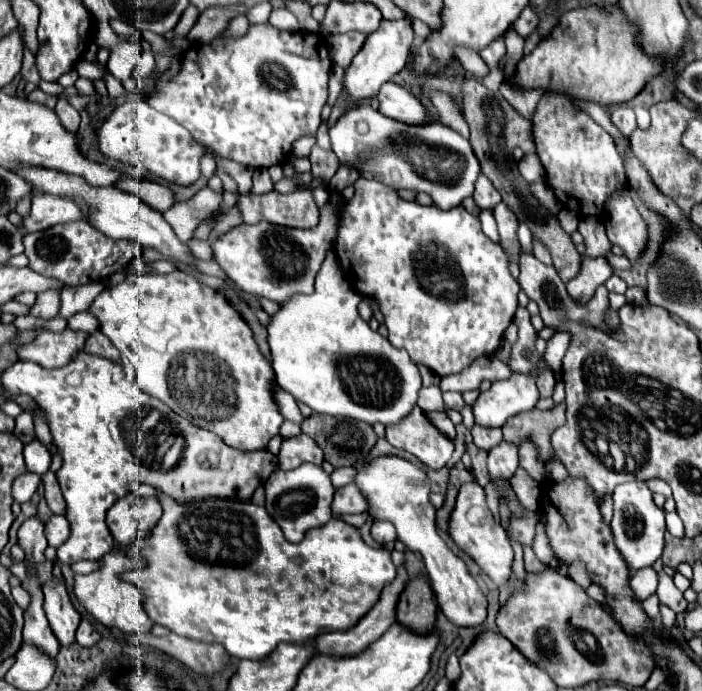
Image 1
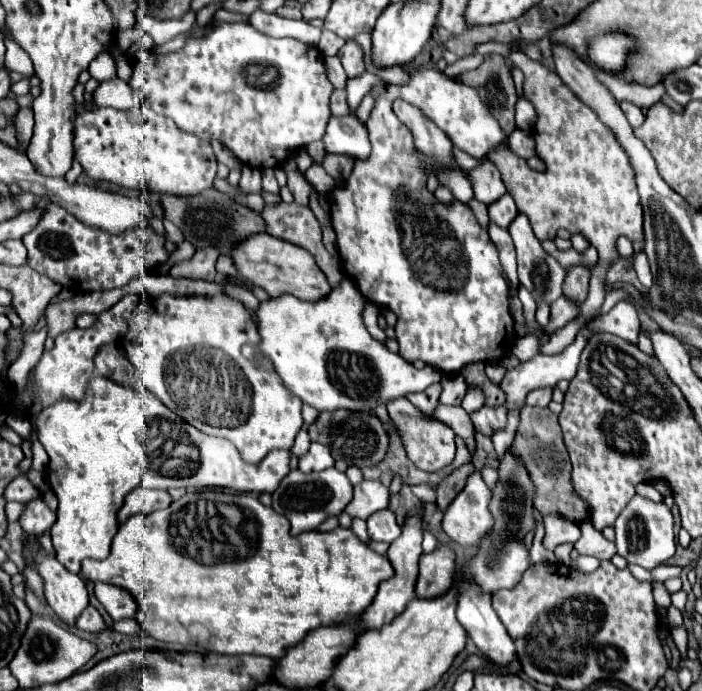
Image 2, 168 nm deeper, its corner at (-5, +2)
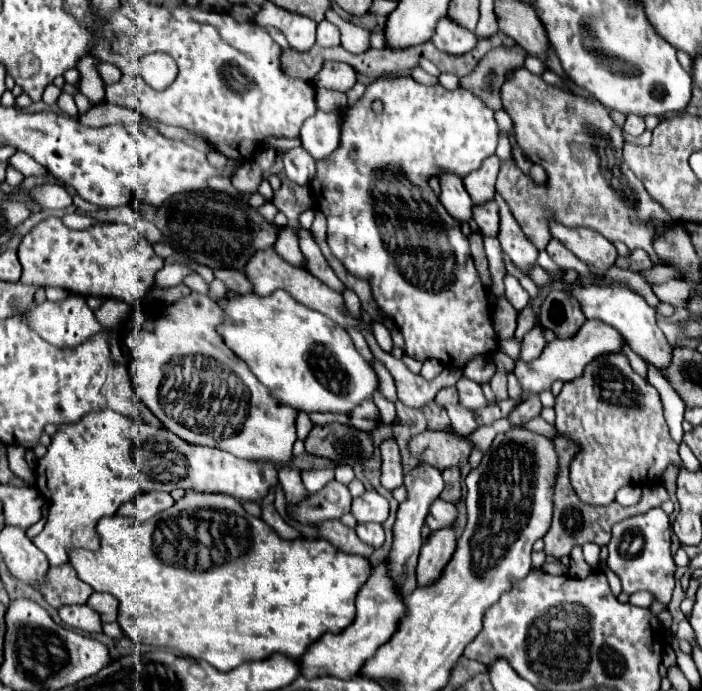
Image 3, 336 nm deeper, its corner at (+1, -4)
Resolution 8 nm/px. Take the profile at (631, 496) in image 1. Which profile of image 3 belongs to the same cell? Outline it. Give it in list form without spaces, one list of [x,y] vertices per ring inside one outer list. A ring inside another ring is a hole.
[[[652,508],[646,514],[632,516],[618,522],[612,528],[612,540],[608,544],[608,566],[616,572],[622,582],[622,592],[634,594],[640,590],[650,592],[660,604],[668,606],[674,592],[676,564],[670,552],[670,520],[662,508]]]

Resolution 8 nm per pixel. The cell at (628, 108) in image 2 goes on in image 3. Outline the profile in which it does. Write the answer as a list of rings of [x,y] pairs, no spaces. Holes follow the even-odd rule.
[[[628,116],[626,124],[624,124],[624,132],[626,132],[626,134],[630,134],[630,136],[640,136],[644,130],[646,130],[644,118],[640,118],[640,116]]]

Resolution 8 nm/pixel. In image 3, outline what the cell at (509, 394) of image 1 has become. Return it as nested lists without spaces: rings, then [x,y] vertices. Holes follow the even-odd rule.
[[[586,320],[584,326],[580,328],[580,332],[572,340],[552,340],[546,344],[544,352],[536,360],[532,360],[528,364],[516,362],[514,374],[516,374],[524,392],[540,394],[542,390],[548,390],[556,380],[570,382],[574,378],[578,378],[584,372],[586,364],[590,364],[594,358],[608,356],[614,352],[622,352],[624,344],[626,344],[624,336],[614,326],[610,326],[602,320]]]

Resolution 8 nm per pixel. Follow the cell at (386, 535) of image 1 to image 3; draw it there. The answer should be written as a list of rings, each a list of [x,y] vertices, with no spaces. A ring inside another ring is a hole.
[[[376,522],[358,524],[358,526],[356,526],[356,534],[358,534],[358,538],[360,538],[362,542],[366,542],[366,544],[370,544],[370,546],[374,546],[374,548],[378,548],[378,546],[384,544],[384,530],[382,530],[382,526],[376,524]]]

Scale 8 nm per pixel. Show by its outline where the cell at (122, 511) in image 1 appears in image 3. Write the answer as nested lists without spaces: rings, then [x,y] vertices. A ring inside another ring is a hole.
[[[148,492],[148,494],[138,494],[136,498],[122,504],[116,514],[130,516],[136,522],[144,522],[156,516],[158,512],[170,508],[172,504],[174,504],[174,498],[168,492]]]

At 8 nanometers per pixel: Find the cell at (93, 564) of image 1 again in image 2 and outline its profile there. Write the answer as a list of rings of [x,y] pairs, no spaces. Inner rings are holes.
[[[202,490],[202,492],[188,492],[180,500],[172,502],[166,510],[158,510],[148,516],[132,516],[126,520],[112,542],[110,556],[104,560],[92,560],[86,558],[82,562],[82,576],[92,580],[92,582],[110,582],[120,588],[126,588],[132,592],[132,596],[138,602],[138,622],[144,628],[144,632],[156,640],[162,642],[178,642],[178,644],[192,644],[192,646],[202,646],[210,652],[218,654],[256,654],[256,656],[268,656],[268,658],[282,658],[288,646],[298,644],[310,630],[320,628],[320,626],[336,626],[352,616],[362,614],[374,600],[378,592],[378,584],[382,580],[388,580],[394,576],[394,568],[386,556],[380,556],[374,552],[368,544],[358,540],[352,530],[338,528],[336,532],[302,532],[298,536],[290,536],[288,520],[280,514],[276,514],[272,508],[264,506],[256,496],[252,494],[226,494],[220,490]]]

